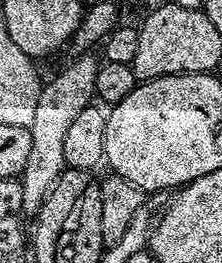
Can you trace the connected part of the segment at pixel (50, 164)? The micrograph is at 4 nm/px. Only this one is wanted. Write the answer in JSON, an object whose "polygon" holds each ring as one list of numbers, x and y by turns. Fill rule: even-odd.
{"polygon":[[86,53,81,57,71,58,71,63,63,71,56,72,50,80,47,78,43,82,40,101,36,101,36,114,32,116,29,126,30,136,32,137,32,149,28,153,28,161,24,165,20,176,22,209,27,216,33,217,38,214,43,201,46,200,46,194,50,192,55,181,61,177,62,172,67,170,66,158,64,157,64,136,68,133,72,121,76,121,76,116,79,113,84,113,84,109,91,106,92,100,95,98,96,73,98,72,100,63,99,60,94,60,92,56,93,54]]}

